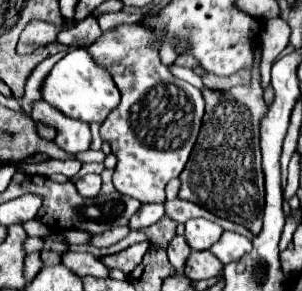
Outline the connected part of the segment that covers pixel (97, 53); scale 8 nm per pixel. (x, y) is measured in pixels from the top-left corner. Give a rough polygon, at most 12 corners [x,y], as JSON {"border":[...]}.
{"border":[[143,24],[83,46],[121,92],[113,184],[165,202],[203,118]]}

